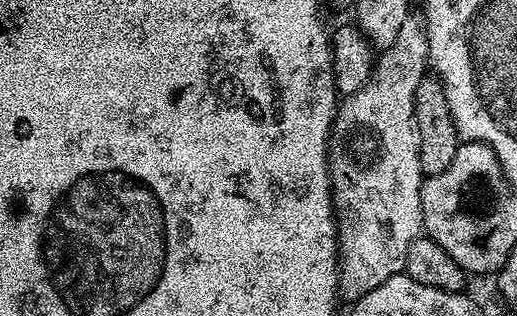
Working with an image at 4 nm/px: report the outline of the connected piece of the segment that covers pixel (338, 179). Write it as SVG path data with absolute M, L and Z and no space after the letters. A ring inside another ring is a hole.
M412 16L401 24L397 40L378 55L371 81L357 92L346 95L335 112L331 141L327 144L327 167L331 170L331 201L335 207L339 292L354 300L385 284L389 276L407 269L411 246L423 230L421 188L425 175L421 168L421 132L417 130L415 93L429 70L429 40L424 19Z

